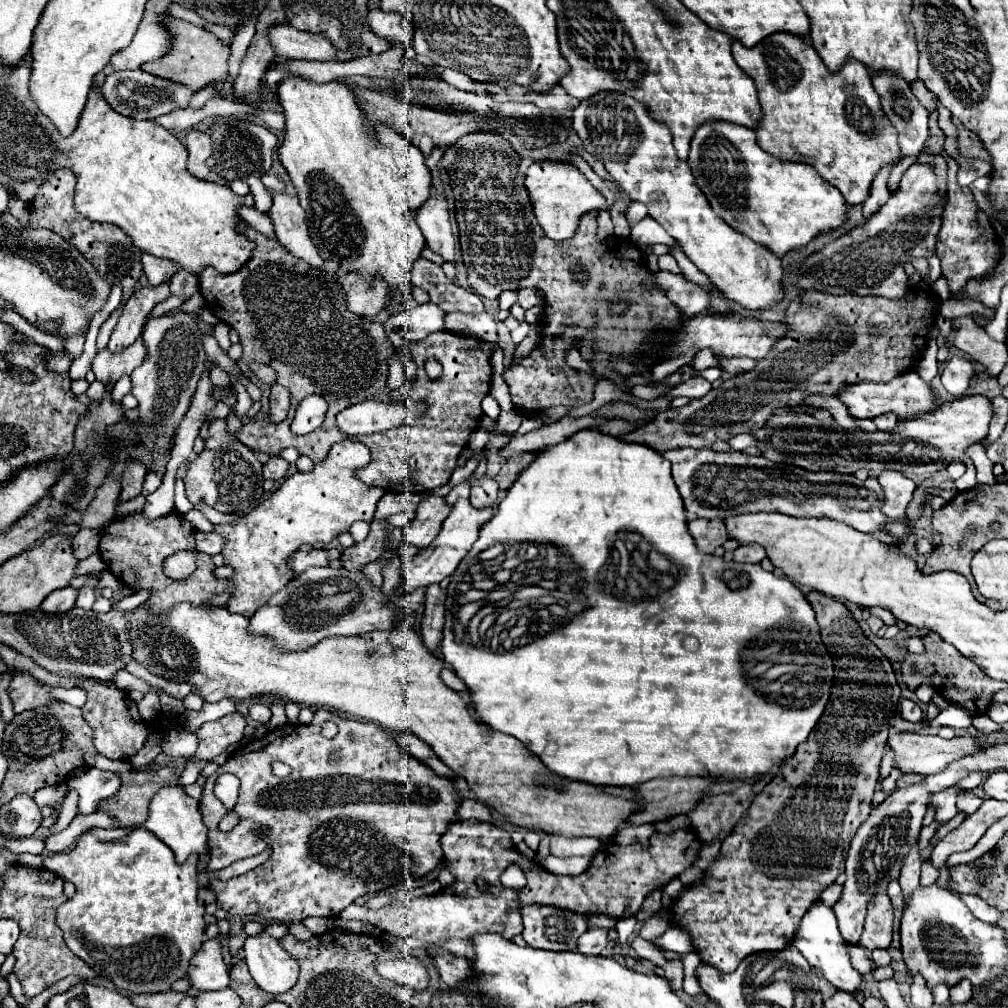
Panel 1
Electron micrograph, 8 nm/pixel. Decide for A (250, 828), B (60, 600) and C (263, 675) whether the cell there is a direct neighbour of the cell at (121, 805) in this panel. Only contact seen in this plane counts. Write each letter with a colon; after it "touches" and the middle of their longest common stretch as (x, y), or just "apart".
A: apart
B: apart
C: apart

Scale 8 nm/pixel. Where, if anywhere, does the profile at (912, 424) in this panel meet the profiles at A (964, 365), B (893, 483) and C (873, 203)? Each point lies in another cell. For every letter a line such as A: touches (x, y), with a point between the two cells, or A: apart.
A: touches (957, 396)
B: apart
C: apart

